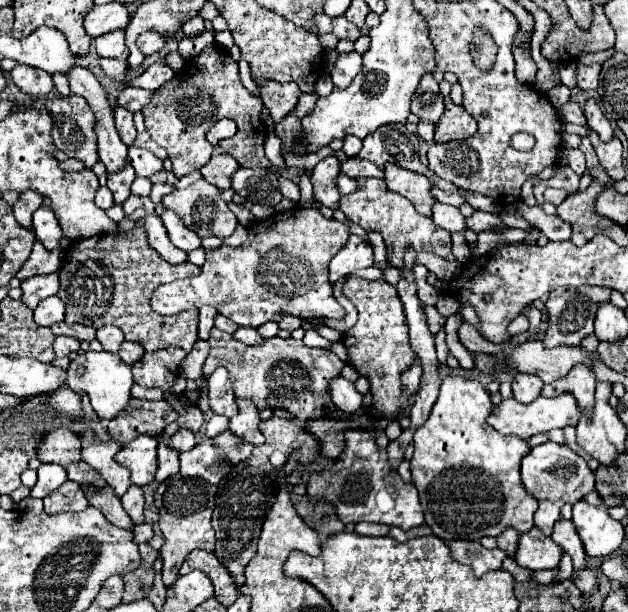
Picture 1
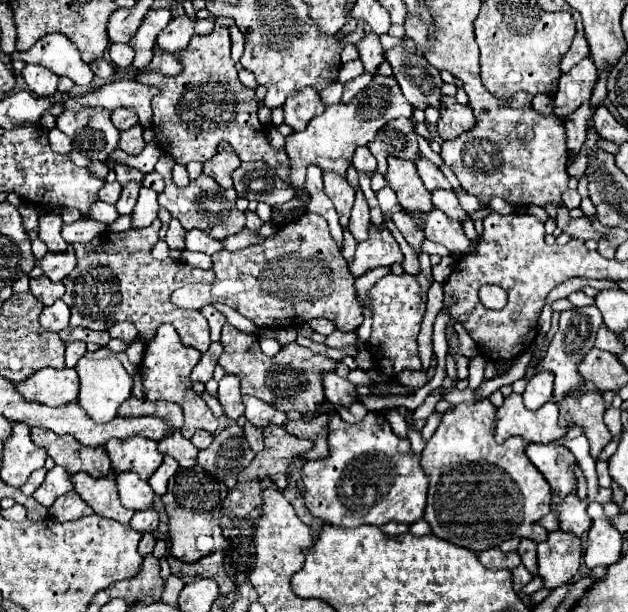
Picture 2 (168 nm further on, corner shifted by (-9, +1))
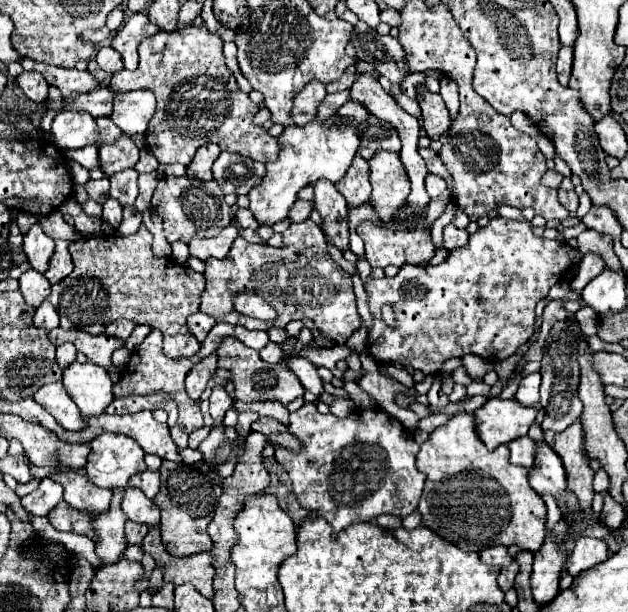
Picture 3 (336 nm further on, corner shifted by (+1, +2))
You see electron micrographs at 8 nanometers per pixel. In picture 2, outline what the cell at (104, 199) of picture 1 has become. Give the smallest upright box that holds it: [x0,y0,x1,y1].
[98,181,122,205]

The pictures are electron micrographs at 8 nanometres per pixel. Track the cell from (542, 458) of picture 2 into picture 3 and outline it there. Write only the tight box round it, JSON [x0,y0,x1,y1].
[508,436,536,470]

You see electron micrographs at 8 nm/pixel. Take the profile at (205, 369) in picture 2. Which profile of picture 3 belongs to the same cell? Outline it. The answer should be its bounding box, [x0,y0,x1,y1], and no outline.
[186,354,216,402]

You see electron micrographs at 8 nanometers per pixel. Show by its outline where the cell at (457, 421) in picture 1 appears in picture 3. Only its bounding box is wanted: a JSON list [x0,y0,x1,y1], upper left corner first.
[416,412,546,552]

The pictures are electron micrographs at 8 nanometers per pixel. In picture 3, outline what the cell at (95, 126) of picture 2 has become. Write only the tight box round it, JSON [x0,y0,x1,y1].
[52,110,98,148]

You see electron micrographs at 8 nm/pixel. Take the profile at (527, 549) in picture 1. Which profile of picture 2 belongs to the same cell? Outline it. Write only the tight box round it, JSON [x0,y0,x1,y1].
[538,531,582,589]

